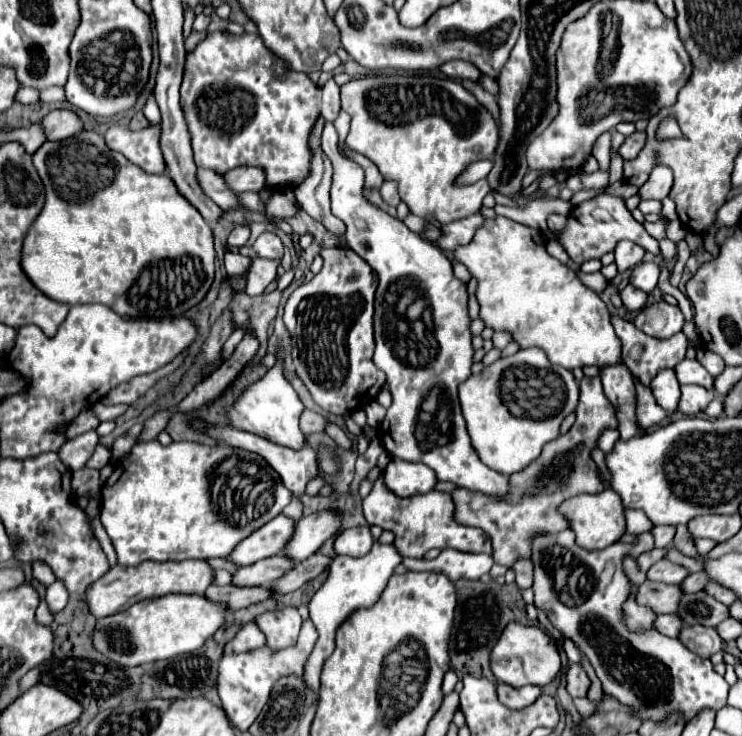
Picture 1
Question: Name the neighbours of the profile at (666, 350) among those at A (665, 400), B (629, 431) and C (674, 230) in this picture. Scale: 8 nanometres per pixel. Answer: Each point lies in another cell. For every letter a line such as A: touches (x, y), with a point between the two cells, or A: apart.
A: touches (658, 372)
B: touches (628, 368)
C: apart

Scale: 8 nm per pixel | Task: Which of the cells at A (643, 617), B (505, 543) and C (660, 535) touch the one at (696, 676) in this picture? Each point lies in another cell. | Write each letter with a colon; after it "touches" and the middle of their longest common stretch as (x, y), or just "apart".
A: touches (624, 617)
B: touches (541, 533)
C: touches (653, 538)

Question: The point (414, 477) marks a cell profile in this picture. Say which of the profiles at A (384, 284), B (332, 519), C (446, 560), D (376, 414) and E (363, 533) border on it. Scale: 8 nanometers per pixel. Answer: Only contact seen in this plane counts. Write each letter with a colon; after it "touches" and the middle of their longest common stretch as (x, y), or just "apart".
A: touches (418, 461)
B: apart
C: apart
D: apart
E: apart

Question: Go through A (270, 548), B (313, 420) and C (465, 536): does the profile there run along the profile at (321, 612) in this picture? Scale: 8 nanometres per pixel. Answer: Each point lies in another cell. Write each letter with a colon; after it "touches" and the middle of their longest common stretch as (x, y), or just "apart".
A: apart
B: apart
C: touches (397, 551)

